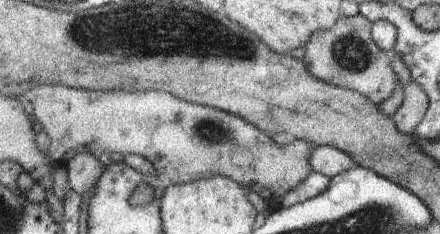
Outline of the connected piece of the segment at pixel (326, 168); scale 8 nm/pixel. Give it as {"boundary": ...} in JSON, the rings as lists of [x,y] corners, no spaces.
{"boundary":[[[312,143],[310,164],[314,171],[329,178],[337,177],[349,171],[356,163],[350,155],[333,146],[322,146]]]}

